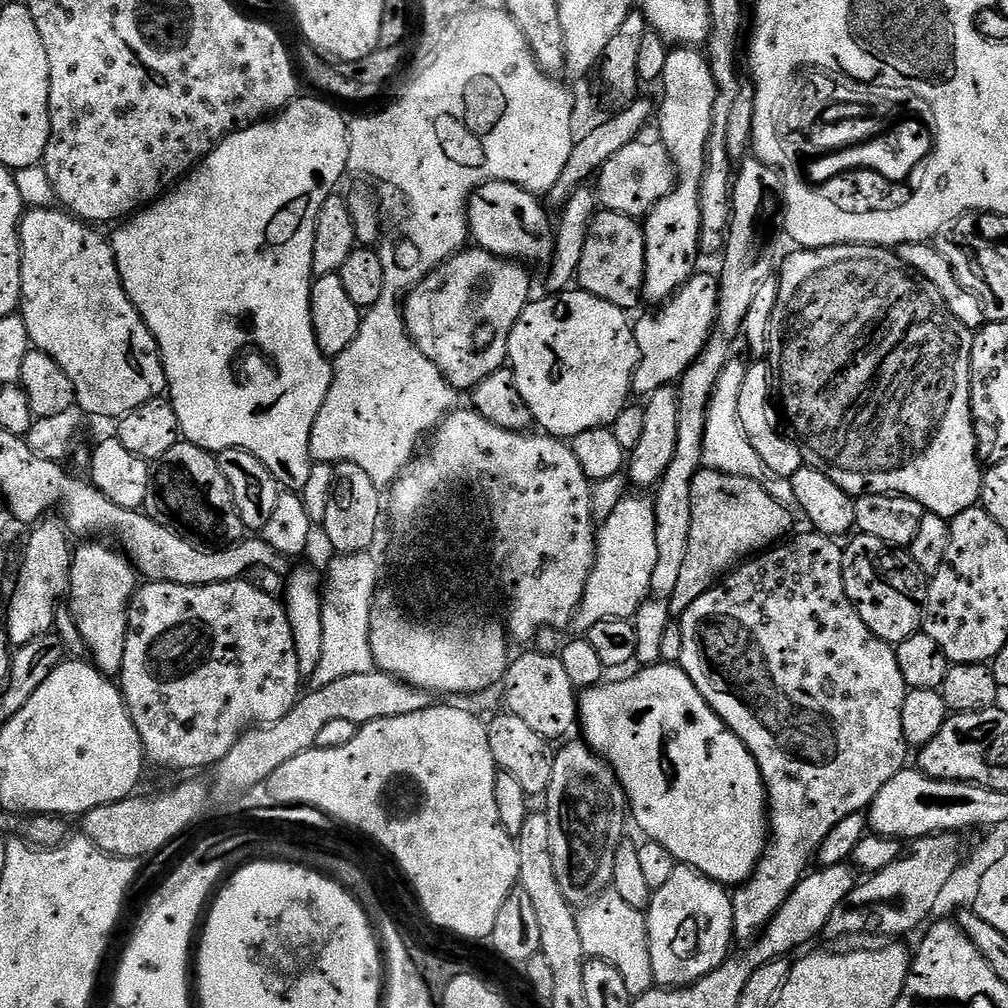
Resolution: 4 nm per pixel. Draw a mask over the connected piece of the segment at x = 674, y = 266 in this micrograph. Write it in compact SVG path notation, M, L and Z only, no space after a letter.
M676 46L666 58L666 70L662 70L659 83L664 87L664 97L658 100L658 120L660 116L659 143L670 154L672 165L676 167L676 185L666 198L662 198L643 217L642 227L646 242L646 270L644 271L643 299L663 302L675 294L697 271L696 259L701 259L700 251L700 179L706 166L706 146L712 133L712 114L716 101L714 74L708 65L707 55L696 46Z

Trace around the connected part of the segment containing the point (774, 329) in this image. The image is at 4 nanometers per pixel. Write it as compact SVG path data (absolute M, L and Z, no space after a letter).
M839 244L838 246L826 246L825 248L800 248L792 250L788 257L784 260L784 265L778 271L778 306L774 306L774 318L770 321L770 346L768 347L768 355L766 363L771 371L775 387L778 389L778 400L784 403L784 412L788 415L788 420L792 423L791 435L794 437L800 453L804 459L805 465L814 470L818 470L822 474L826 474L826 478L830 478L830 482L834 482L834 486L842 486L842 490L846 490L849 496L859 498L866 496L909 496L911 500L916 500L924 507L925 512L933 512L938 514L944 520L951 521L953 516L962 514L962 510L977 507L980 500L980 490L982 487L982 461L976 454L976 421L972 418L972 367L970 366L970 354L972 353L972 337L973 329L966 327L962 322L958 322L958 318L954 318L954 314L950 314L950 310L946 306L946 302L942 298L942 294L938 294L938 286L934 286L934 282L930 282L925 276L919 276L912 269L907 268L901 262L899 255L893 249L886 248L878 244Z

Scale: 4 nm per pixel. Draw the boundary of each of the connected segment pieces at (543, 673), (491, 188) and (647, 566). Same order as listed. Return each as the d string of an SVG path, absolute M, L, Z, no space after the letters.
M524 650L520 657L513 659L511 663L508 665L508 669L504 672L504 679L502 681L502 689L504 688L504 705L503 707L514 713L518 718L524 719L526 723L528 723L533 730L538 734L542 734L542 738L546 738L550 742L556 742L556 739L559 736L564 736L567 734L571 728L575 729L578 724L578 690L574 687L574 685L570 682L570 677L566 674L566 669L562 667L562 662L560 661L559 655L553 654L552 656L548 652L528 652L532 650Z
M491 180L468 197L468 230L475 247L485 248L496 256L515 258L520 262L552 259L554 243L554 224L548 221L549 209L542 203L541 197L534 192L519 188L517 184Z
M625 495L614 514L599 525L596 533L596 561L582 594L571 627L586 634L590 626L603 620L626 620L635 616L638 606L649 599L654 566L658 562L658 542L654 538L654 503L640 496Z

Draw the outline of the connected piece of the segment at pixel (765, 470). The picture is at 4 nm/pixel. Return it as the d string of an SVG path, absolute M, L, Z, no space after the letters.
M733 358L728 361L728 365L722 370L718 378L716 388L712 391L712 400L708 403L708 417L706 418L706 430L704 431L704 441L702 442L703 467L717 472L729 472L742 478L750 478L774 498L782 507L787 508L792 504L798 504L798 497L794 495L794 486L789 477L777 474L775 470L770 470L766 462L762 462L762 457L750 446L750 438L746 438L746 430L738 418L738 394L742 394L742 382L746 382L748 364Z

